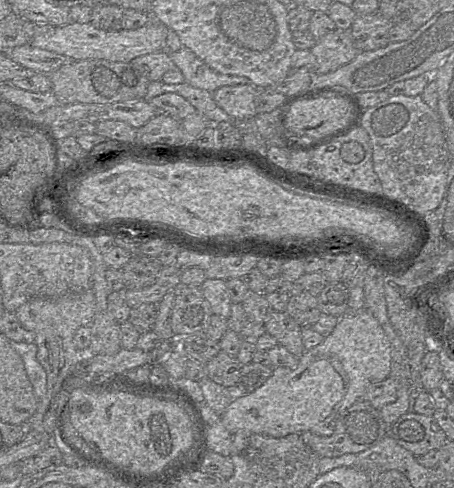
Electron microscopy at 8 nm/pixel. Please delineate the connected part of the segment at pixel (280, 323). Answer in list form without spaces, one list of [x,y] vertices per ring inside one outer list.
[[[271,311],[263,325],[266,333],[273,336],[278,345],[298,358],[303,355],[302,328],[286,312]]]

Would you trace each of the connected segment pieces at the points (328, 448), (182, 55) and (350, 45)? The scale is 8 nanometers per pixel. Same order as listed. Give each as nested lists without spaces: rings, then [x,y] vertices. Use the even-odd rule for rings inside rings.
[[[357,400],[344,410],[336,421],[333,434],[322,436],[310,431],[301,434],[304,443],[320,458],[336,458],[344,454],[358,454],[376,445],[388,433],[388,424],[382,419],[379,409],[364,400]]]
[[[182,48],[170,54],[174,66],[181,71],[184,82],[201,90],[213,93],[225,86],[249,85],[249,79],[220,74],[208,67],[192,51]]]
[[[335,29],[316,41],[310,50],[314,55],[314,74],[327,74],[351,62],[359,53],[350,30]]]

